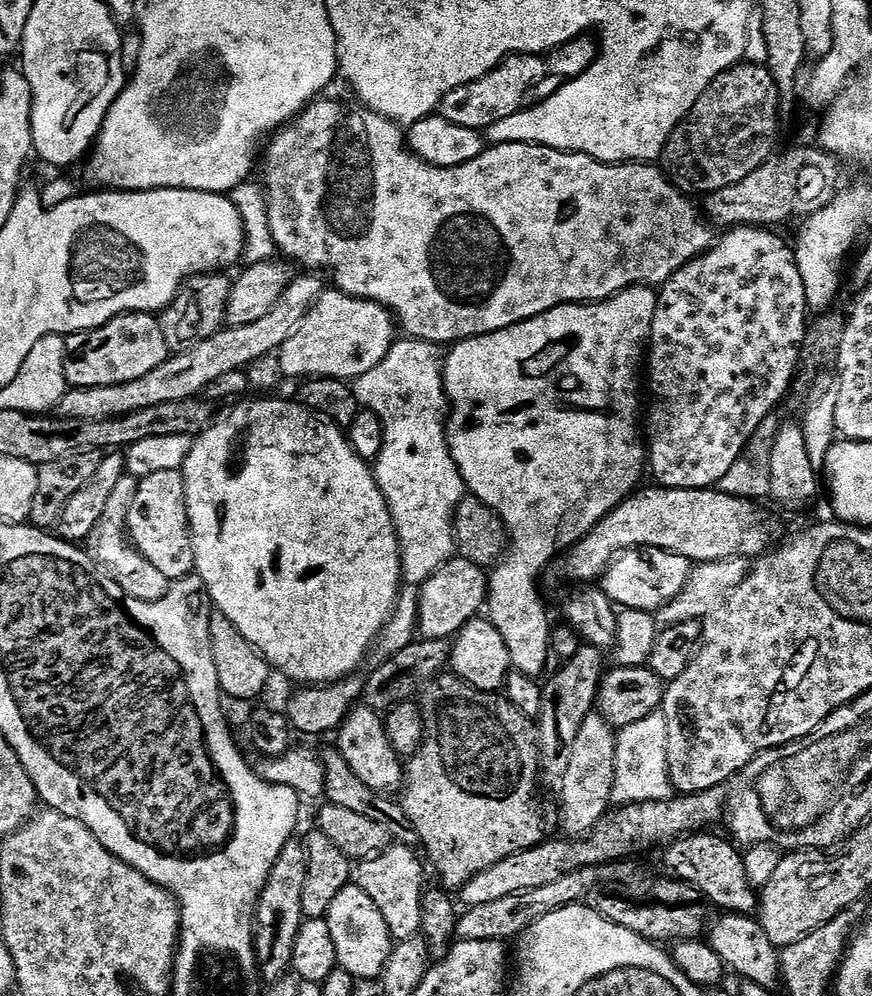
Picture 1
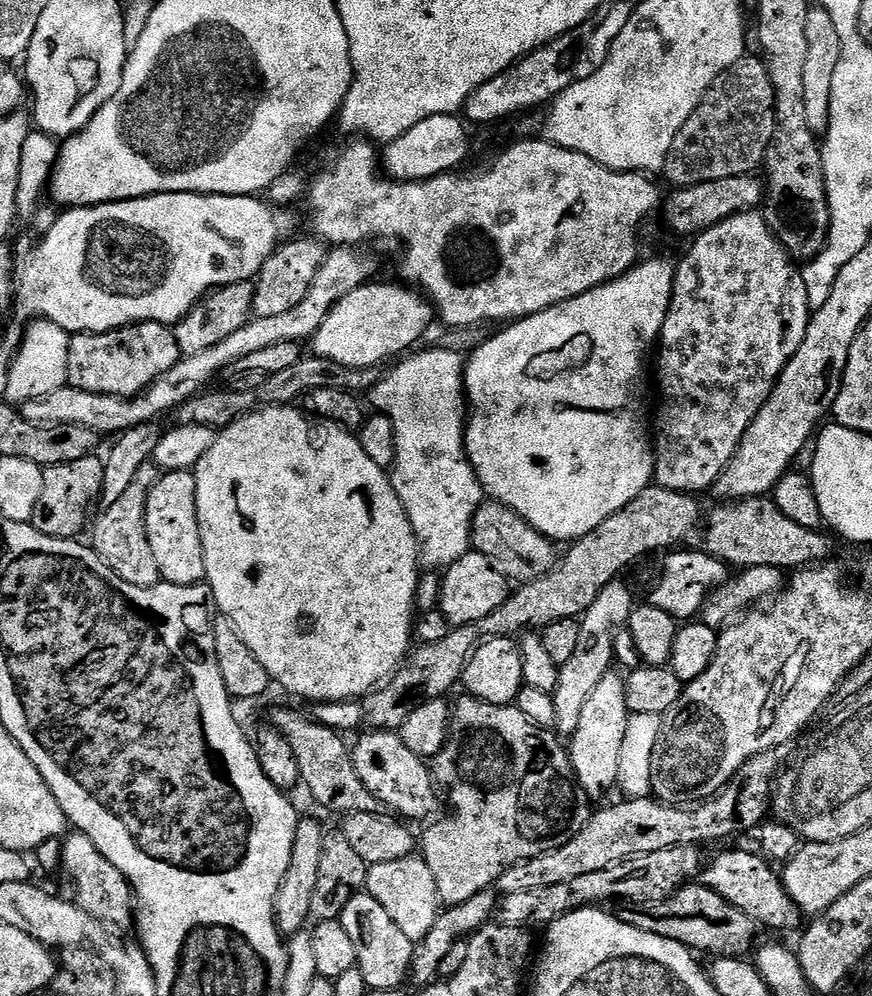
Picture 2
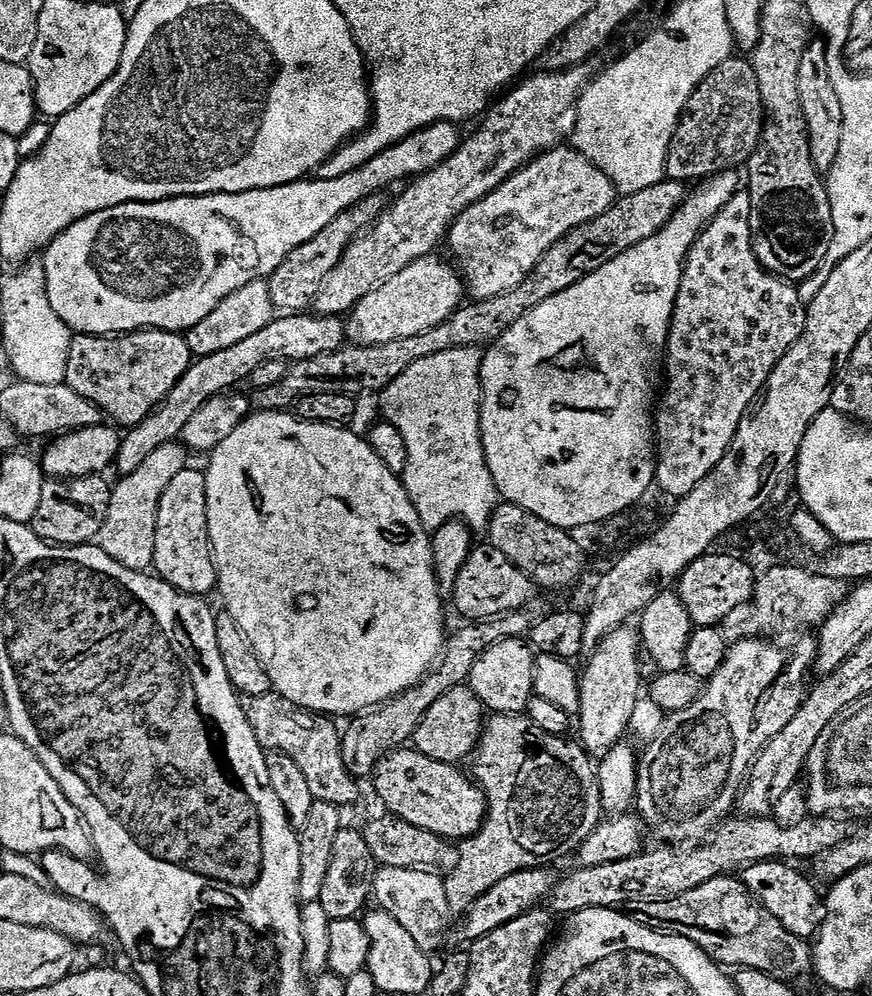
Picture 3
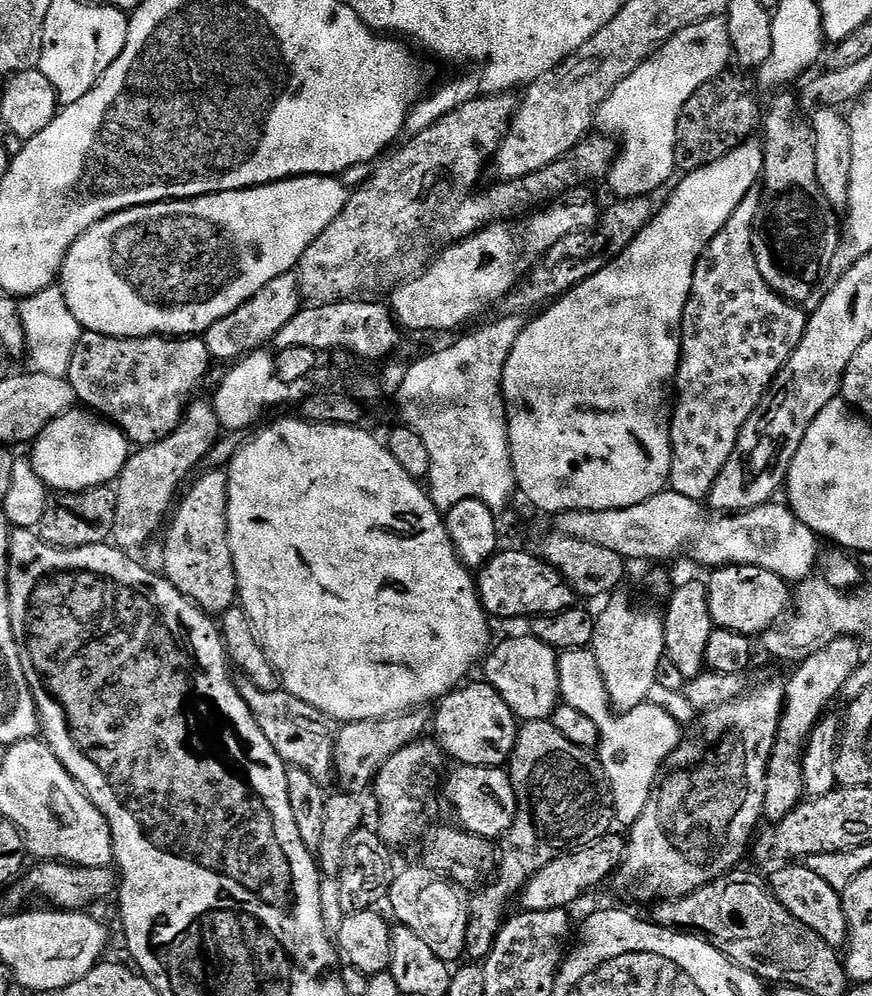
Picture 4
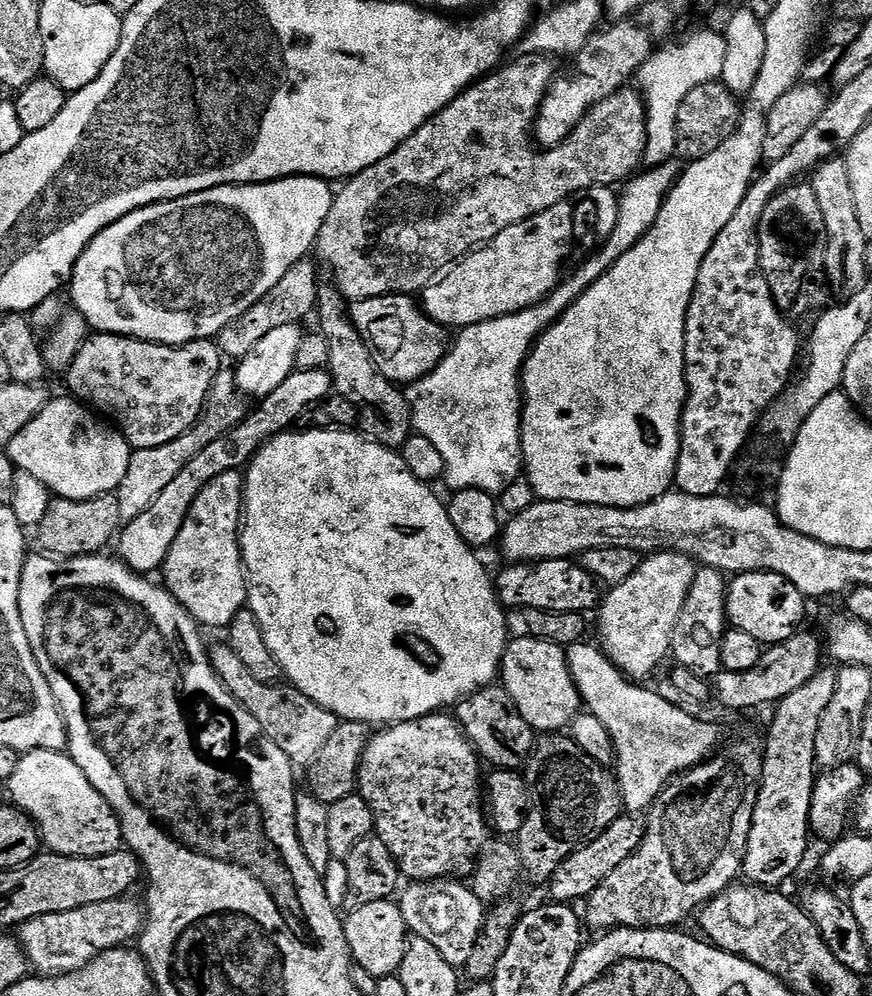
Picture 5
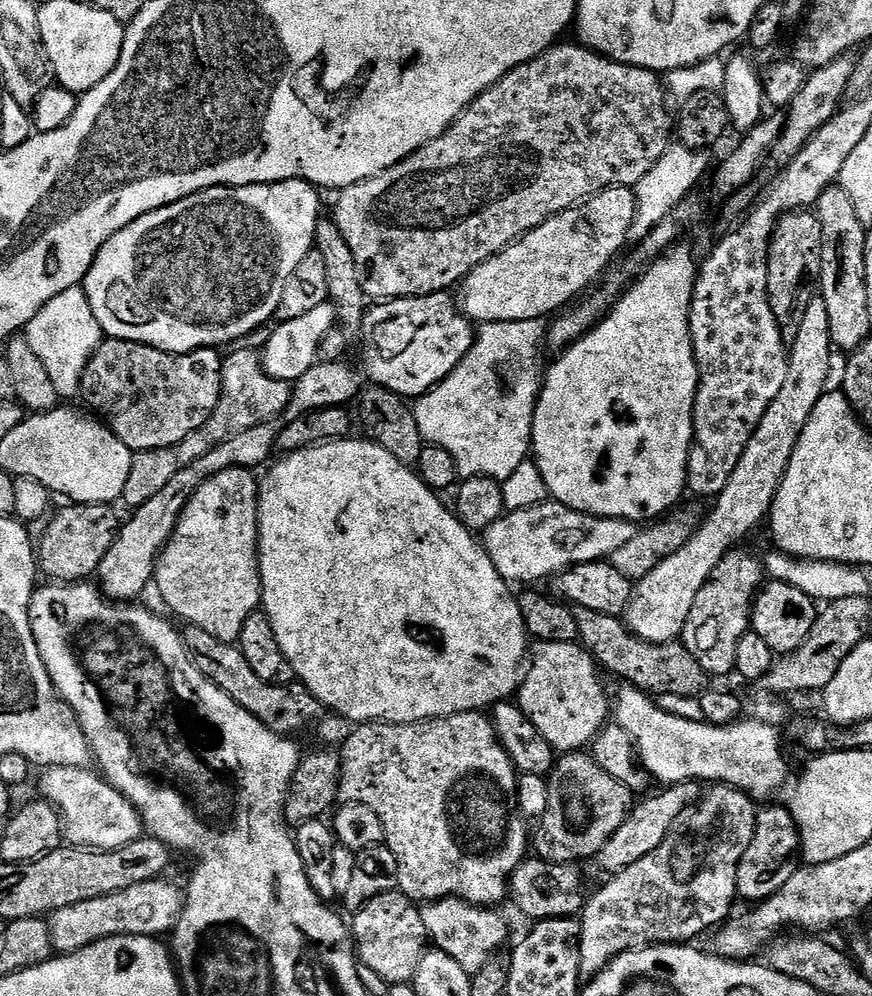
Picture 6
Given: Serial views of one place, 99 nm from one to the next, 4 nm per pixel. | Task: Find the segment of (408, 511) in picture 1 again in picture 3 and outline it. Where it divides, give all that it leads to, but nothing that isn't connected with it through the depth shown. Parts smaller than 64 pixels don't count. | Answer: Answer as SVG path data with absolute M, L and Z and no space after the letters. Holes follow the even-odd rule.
M478 348L446 350L442 354L433 354L430 358L422 358L422 362L414 362L414 366L410 366L410 370L406 370L406 374L401 374L399 378L394 378L394 382L390 382L390 386L386 386L378 396L380 408L384 411L383 419L389 424L398 426L398 430L402 430L402 438L406 438L408 462L402 477L404 489L410 498L410 502L414 502L414 508L418 510L418 516L422 518L425 528L429 530L439 530L445 528L447 524L463 522L472 529L473 533L487 533L488 521L492 519L497 504L501 503L502 500L500 491L496 489L496 482L488 469L488 462L484 453L483 434L481 432L481 404L484 398L484 391L480 385L480 367L483 362L484 352Z

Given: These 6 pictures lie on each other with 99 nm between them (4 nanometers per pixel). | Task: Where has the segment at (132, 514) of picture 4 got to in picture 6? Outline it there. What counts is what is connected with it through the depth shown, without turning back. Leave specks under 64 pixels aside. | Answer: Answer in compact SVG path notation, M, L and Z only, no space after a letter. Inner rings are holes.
M240 348L229 356L225 355L220 374L220 401L214 414L210 414L207 422L194 430L194 434L182 438L182 442L174 446L135 453L122 497L123 503L128 503L132 510L141 508L150 502L150 498L154 498L154 494L158 494L158 490L162 490L162 486L166 486L166 482L170 482L170 478L174 478L174 474L178 474L178 470L186 470L190 462L202 458L202 454L214 450L214 446L226 442L234 434L242 434L242 430L275 421L288 404L289 395L289 381L266 374L259 351Z

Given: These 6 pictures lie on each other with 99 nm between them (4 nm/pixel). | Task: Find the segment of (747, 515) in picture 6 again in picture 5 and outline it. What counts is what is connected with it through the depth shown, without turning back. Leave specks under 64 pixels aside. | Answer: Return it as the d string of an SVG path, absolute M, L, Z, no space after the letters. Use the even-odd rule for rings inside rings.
M653 552L645 555L639 566L616 588L603 597L598 608L600 640L612 664L633 682L647 681L647 676L672 650L674 626L686 606L686 598L696 577L697 563L681 552Z

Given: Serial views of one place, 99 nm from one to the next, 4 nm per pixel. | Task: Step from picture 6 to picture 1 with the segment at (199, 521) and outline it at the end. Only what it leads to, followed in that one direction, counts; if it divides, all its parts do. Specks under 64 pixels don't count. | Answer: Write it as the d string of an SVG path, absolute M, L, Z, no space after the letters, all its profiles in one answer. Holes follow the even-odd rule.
M158 470L158 474L139 477L136 493L128 507L126 535L140 552L168 579L175 582L193 575L192 541L188 535L188 517L184 511L183 471Z

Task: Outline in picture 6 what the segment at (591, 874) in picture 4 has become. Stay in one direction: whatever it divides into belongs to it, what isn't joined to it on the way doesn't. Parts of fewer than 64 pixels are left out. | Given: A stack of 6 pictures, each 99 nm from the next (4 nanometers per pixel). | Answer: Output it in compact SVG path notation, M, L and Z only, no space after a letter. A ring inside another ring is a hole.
M684 780L680 784L670 784L656 791L660 792L654 793L653 796L645 795L641 804L640 801L633 803L626 822L622 822L622 826L614 830L610 842L602 846L598 863L602 871L608 872L604 874L621 872L626 866L634 866L634 862L638 862L646 854L658 850L658 846L662 846L666 834L672 829L673 822L683 816L702 795L701 785L695 780Z

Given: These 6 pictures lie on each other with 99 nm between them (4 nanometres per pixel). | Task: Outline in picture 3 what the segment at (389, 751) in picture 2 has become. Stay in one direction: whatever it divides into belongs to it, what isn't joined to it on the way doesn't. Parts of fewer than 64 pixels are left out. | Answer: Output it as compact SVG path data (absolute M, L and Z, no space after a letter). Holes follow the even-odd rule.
M415 750L392 752L374 773L376 792L387 811L398 820L410 822L449 842L463 842L476 835L488 818L488 798L471 775L460 773L455 764L426 758Z

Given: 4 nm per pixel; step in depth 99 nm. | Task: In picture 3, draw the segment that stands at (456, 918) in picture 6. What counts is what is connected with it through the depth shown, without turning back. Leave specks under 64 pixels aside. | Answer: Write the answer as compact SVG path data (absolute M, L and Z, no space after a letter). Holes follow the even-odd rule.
M381 867L376 874L375 903L380 903L377 905L383 911L398 918L398 922L410 933L410 938L414 938L420 949L429 954L436 954L443 946L448 923L454 920L444 881L443 875L423 868Z

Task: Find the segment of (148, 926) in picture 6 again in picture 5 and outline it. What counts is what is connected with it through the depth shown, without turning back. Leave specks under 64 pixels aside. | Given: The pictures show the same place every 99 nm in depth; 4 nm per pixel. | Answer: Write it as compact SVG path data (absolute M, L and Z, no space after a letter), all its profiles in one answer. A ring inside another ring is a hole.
M132 898L94 902L94 906L82 906L62 914L42 914L28 920L19 925L18 939L28 955L29 965L39 975L65 976L85 968L95 956L101 956L106 950L131 945L143 932L145 919L145 909L141 905L139 908Z

